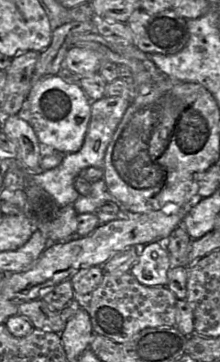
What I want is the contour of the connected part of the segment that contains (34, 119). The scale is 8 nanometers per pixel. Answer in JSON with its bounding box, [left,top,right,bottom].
[17,75,90,154]

